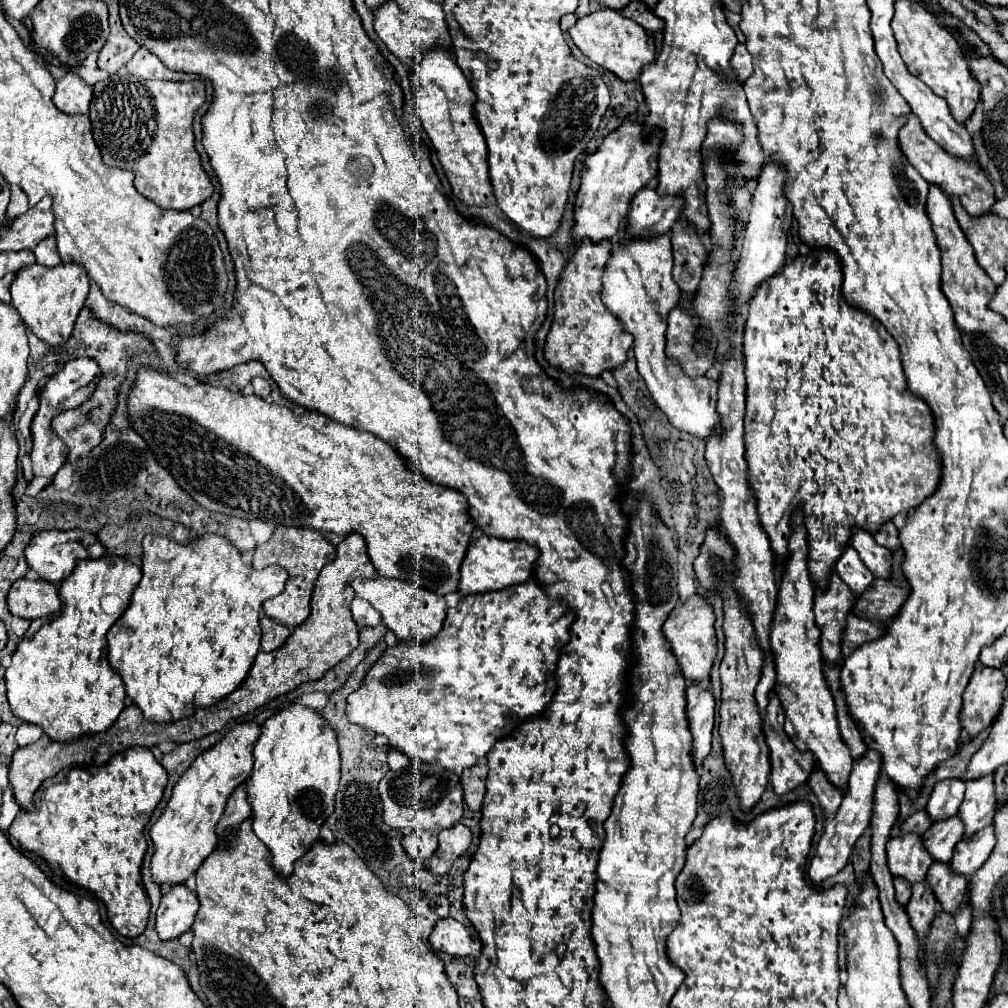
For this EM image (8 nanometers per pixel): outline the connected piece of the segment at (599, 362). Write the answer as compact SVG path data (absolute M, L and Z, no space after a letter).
M609 241L579 243L555 287L555 315L547 333L543 357L549 365L569 375L599 377L603 371L613 371L627 361L627 351L633 343L633 337L623 331L617 317L601 301L601 273L605 271L609 253Z

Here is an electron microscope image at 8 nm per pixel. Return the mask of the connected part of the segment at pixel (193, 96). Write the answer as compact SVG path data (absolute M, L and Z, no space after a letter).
M111 75L105 81L99 81L93 87L91 111L89 119L93 125L93 135L97 147L101 149L103 161L109 167L121 167L135 173L135 189L155 201L161 209L187 211L195 205L207 201L213 193L213 185L209 189L209 177L201 167L199 153L193 143L193 117L197 109L205 103L205 85L203 81L141 81L137 77L119 77Z

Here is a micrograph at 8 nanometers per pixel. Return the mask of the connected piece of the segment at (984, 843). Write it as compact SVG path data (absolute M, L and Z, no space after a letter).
M989 825L977 831L971 839L963 839L955 845L951 869L955 869L955 873L961 873L963 877L973 875L989 859L993 847L995 847L995 833L993 825Z

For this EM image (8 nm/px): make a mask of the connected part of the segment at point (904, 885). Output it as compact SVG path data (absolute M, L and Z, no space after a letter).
M897 879L895 881L895 899L899 905L907 905L909 903L909 897L911 897L911 885L903 879Z

